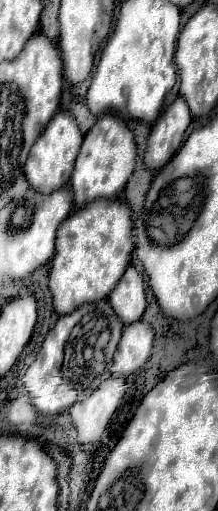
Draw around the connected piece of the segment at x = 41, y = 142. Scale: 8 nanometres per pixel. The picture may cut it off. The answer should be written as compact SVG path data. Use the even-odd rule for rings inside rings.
M63 109L57 111L57 115L53 115L53 119L49 121L49 127L45 127L45 131L39 135L37 143L33 143L33 151L29 153L29 159L25 163L25 177L27 177L29 185L35 191L41 191L43 195L49 195L49 193L65 187L71 179L73 165L75 165L81 143L83 143L83 133L79 131L75 117Z

